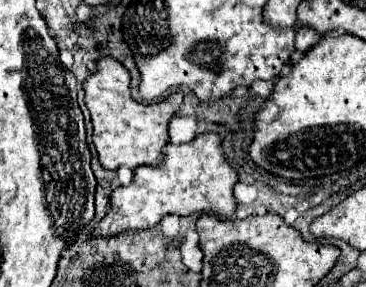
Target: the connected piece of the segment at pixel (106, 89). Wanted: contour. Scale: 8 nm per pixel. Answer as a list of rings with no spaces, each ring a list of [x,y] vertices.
[[[103,56],[95,62],[95,66],[97,66],[97,72],[93,72],[83,82],[83,90],[85,90],[85,104],[89,108],[91,122],[93,122],[93,144],[97,148],[101,166],[105,170],[117,170],[119,166],[137,168],[137,166],[143,166],[143,164],[157,166],[161,162],[161,148],[167,144],[167,124],[173,118],[173,114],[179,110],[181,100],[183,100],[183,92],[173,92],[167,98],[163,98],[161,102],[141,104],[141,102],[135,102],[131,98],[131,92],[129,92],[131,76],[115,58]]]

